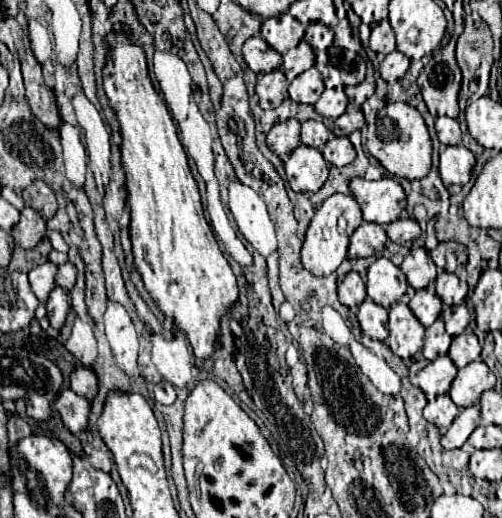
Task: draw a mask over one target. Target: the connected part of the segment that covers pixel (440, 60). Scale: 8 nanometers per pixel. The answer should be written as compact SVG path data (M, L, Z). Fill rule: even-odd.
M462 17L456 19L456 23L458 25L450 43L434 59L430 59L418 75L420 93L432 117L458 117L458 91L462 75L454 59L454 47L462 31Z

